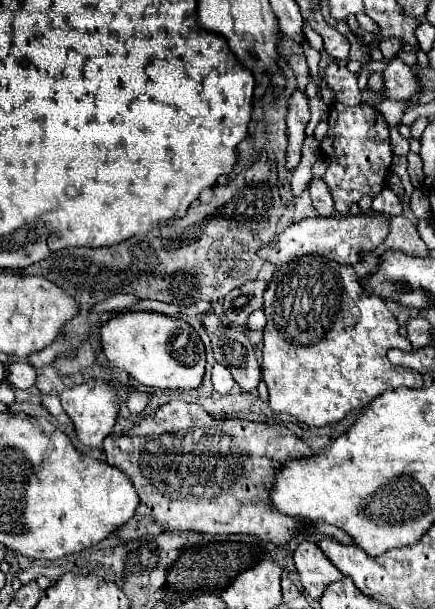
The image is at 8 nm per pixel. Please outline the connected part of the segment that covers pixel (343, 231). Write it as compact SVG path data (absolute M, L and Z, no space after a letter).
M383 215L313 217L313 219L303 219L289 225L269 245L259 249L259 257L263 261L273 263L275 267L291 263L303 255L323 255L341 265L357 265L363 259L363 255L375 251L375 247L383 243L387 233L389 233L389 225Z

